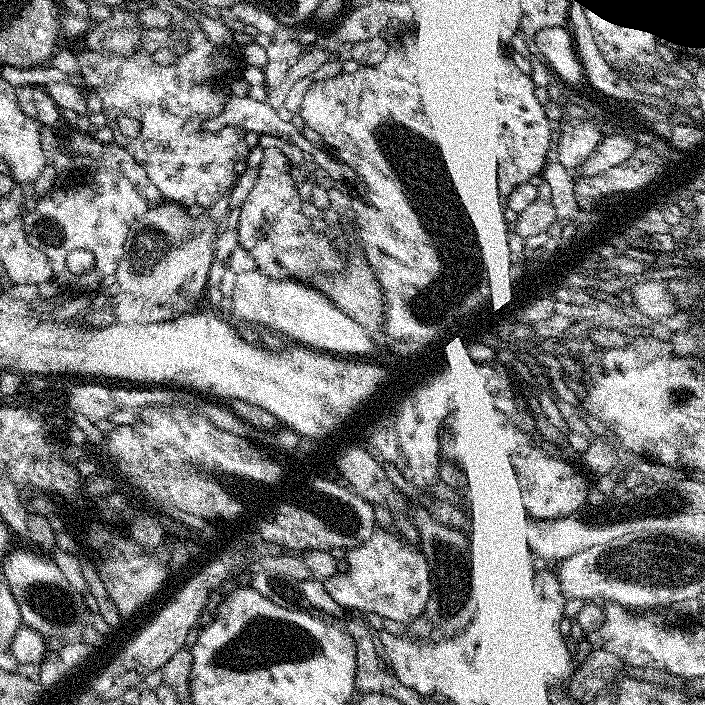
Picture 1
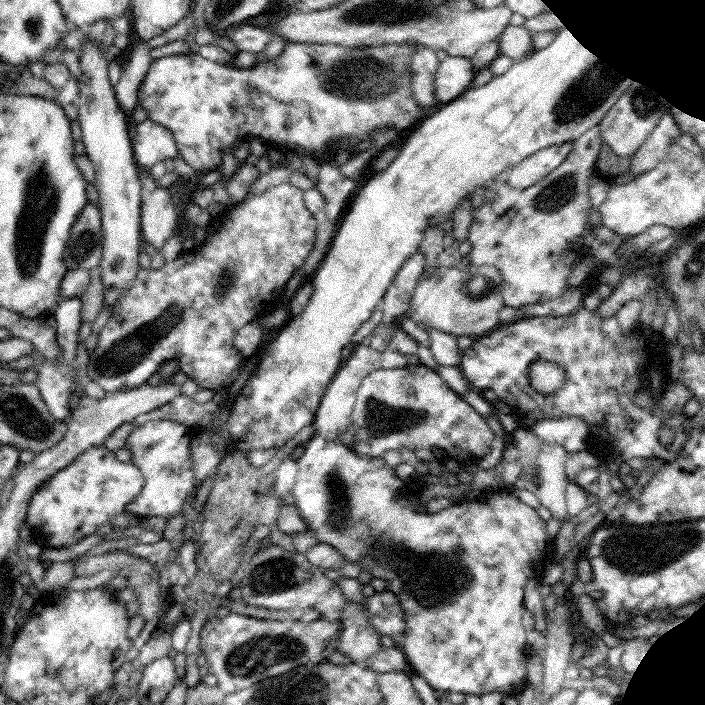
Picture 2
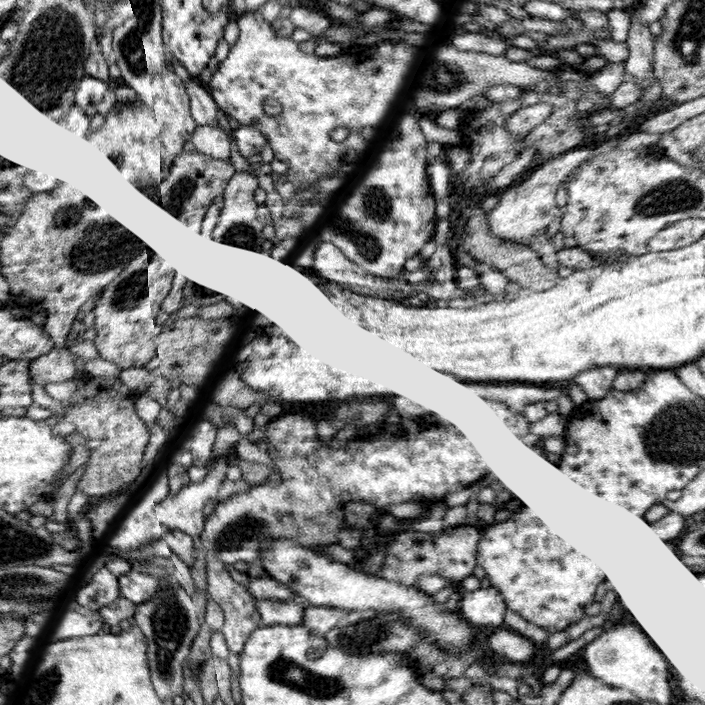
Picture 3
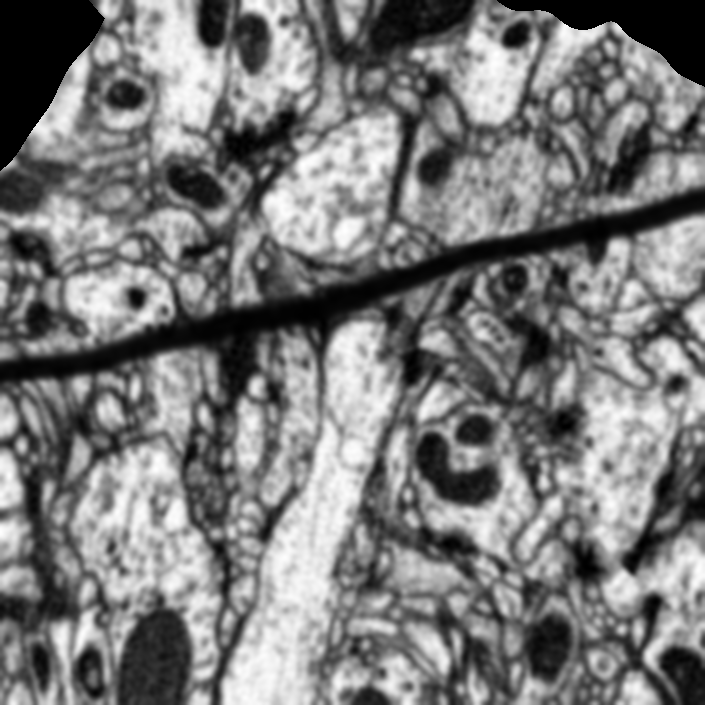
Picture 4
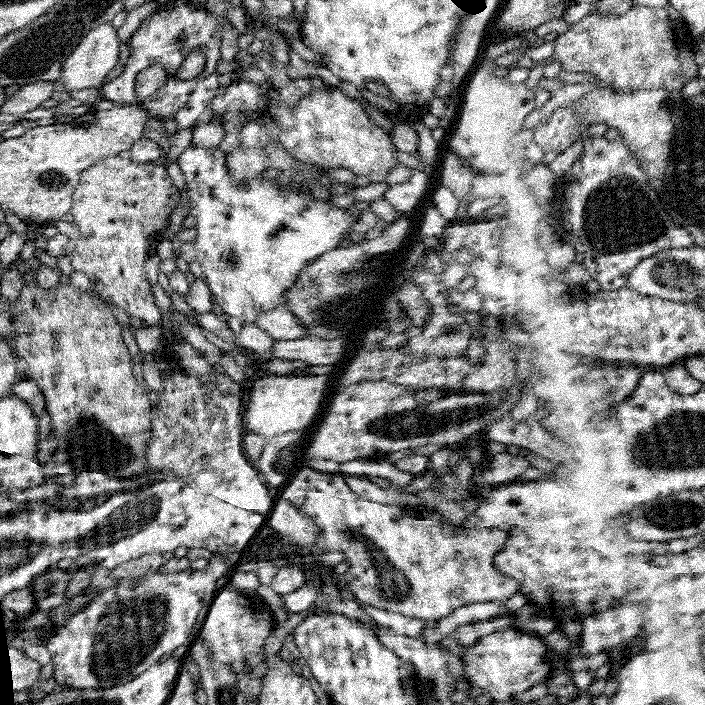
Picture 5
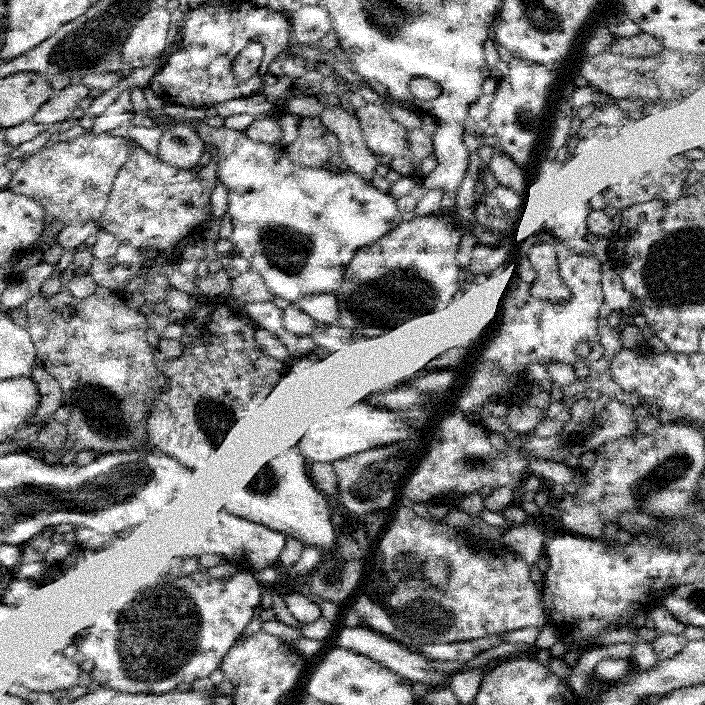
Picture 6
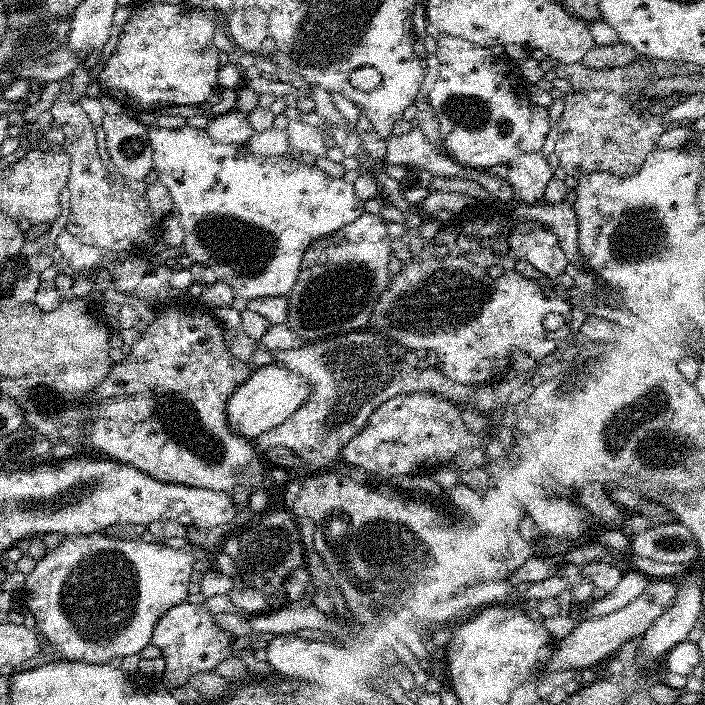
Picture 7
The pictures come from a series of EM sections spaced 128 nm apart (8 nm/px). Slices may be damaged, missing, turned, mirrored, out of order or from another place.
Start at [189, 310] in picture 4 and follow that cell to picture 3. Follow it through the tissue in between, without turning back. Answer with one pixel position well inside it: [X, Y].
[239, 607]

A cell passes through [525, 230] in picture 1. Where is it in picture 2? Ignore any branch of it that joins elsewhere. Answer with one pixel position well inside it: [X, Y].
[359, 640]

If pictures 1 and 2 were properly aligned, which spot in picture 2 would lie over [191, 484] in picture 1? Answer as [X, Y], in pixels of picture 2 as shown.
[257, 214]

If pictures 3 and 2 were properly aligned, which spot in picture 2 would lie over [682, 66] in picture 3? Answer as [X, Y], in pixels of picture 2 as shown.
[682, 282]

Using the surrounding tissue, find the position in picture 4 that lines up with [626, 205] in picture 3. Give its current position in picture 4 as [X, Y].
[376, 693]

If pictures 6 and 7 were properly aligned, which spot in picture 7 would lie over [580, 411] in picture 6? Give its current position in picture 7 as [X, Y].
[547, 379]

